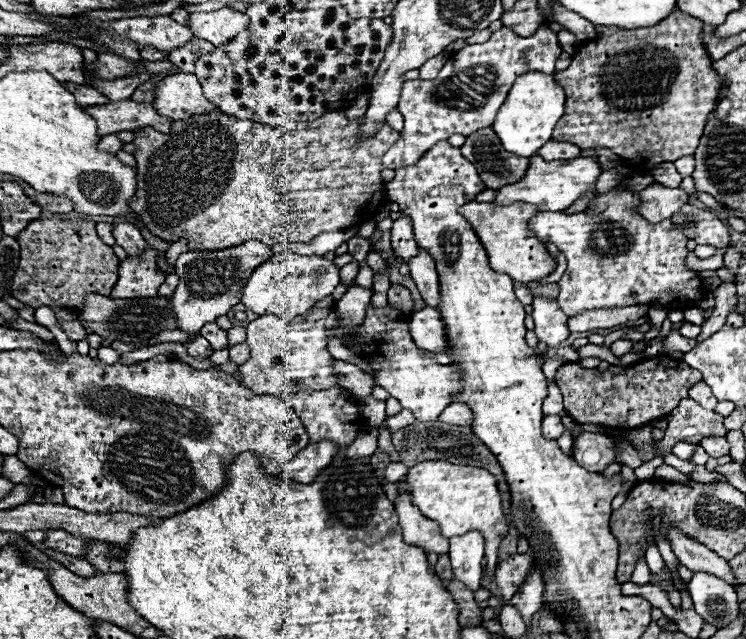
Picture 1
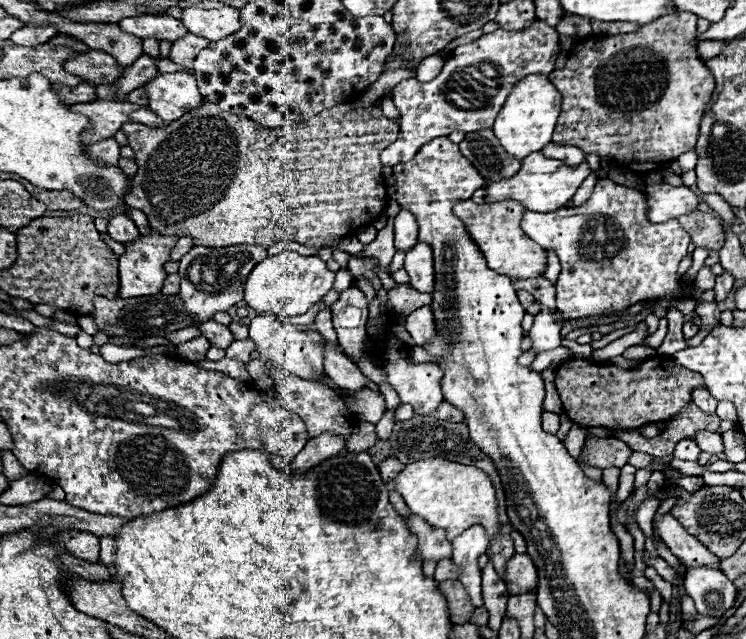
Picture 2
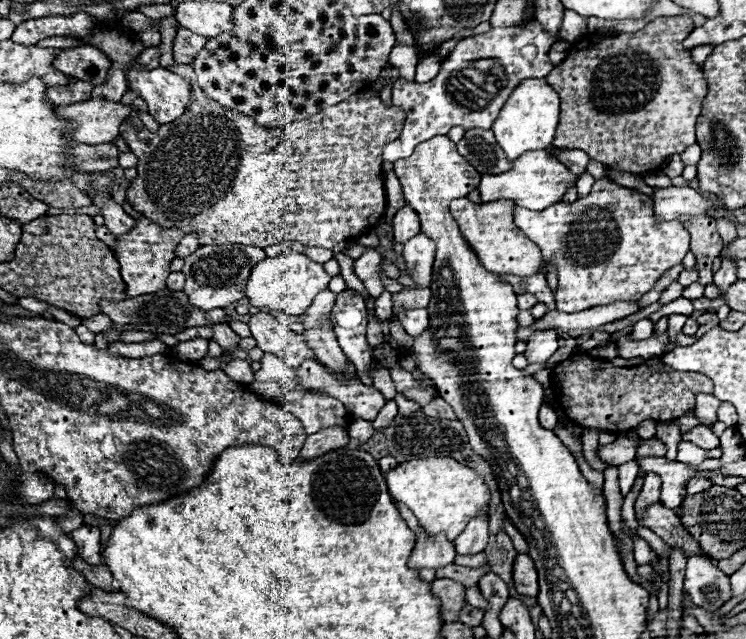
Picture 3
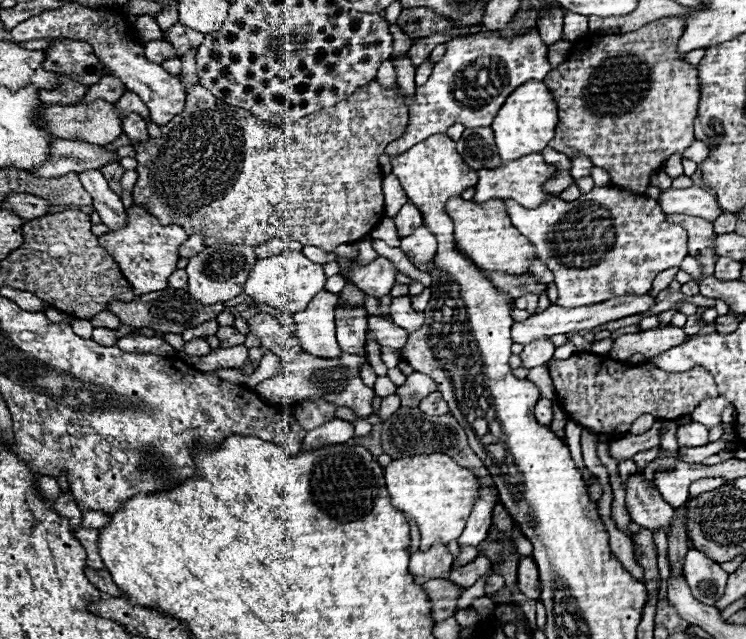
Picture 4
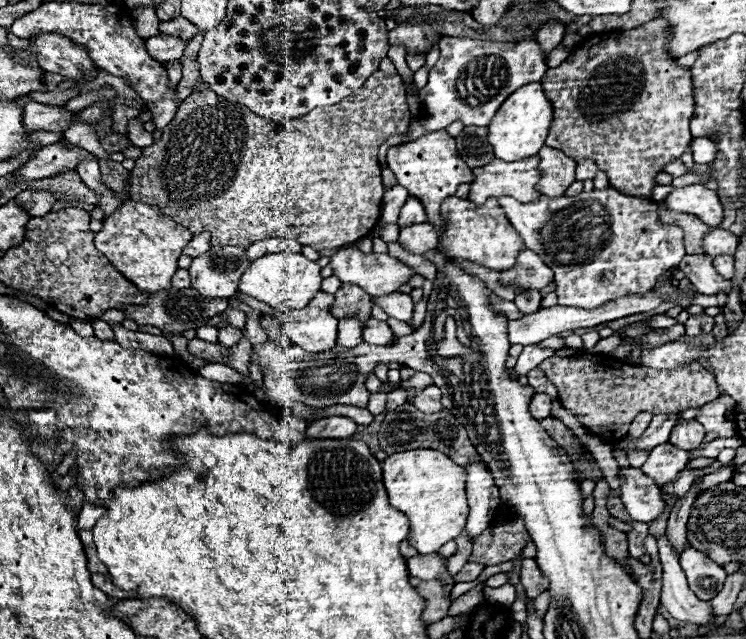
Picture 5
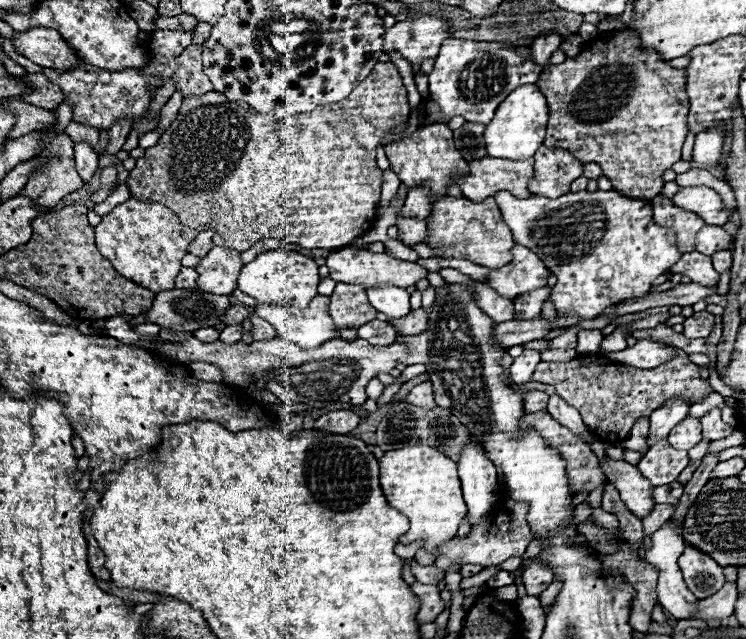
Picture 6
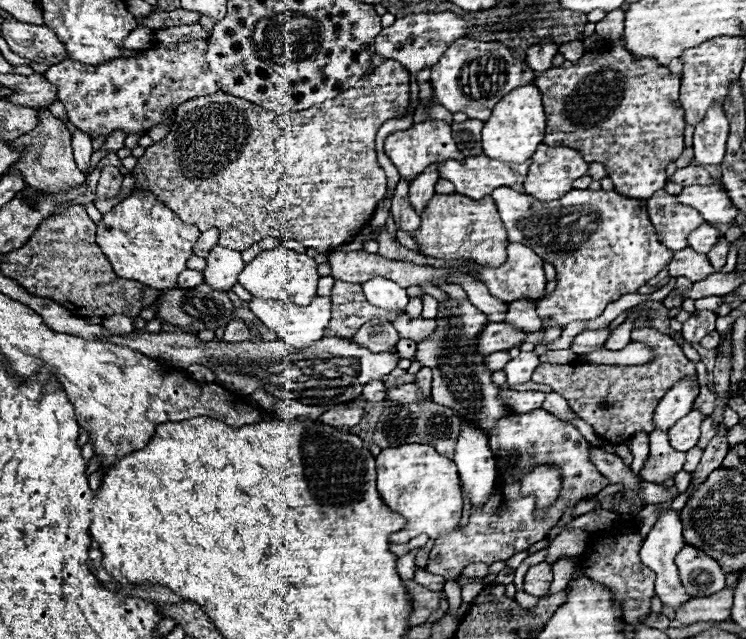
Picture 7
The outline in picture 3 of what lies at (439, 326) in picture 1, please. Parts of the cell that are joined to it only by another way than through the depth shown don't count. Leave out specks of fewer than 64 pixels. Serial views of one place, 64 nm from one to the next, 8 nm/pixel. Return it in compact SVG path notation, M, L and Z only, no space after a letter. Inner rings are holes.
M400 308L396 312L396 320L402 324L402 328L410 336L418 336L428 328L428 312L426 312L426 308L418 308L418 310Z

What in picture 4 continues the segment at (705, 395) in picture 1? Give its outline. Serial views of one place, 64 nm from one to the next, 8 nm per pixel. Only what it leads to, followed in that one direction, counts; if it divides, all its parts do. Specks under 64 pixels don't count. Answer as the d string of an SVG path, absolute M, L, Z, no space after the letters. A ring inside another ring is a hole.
M718 396L718 398L710 398L710 400L702 400L700 406L696 406L696 410L692 412L692 420L704 424L706 428L720 426L720 424L722 424L720 414L724 412L724 408L726 408L728 404L730 404L730 402L724 400L722 396Z

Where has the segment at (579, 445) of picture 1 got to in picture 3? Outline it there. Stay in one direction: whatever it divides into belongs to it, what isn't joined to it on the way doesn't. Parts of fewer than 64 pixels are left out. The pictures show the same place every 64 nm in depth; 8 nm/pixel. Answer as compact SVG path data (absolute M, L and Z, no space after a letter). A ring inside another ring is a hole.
M616 438L614 442L610 442L606 446L600 446L598 448L598 456L608 466L620 466L624 462L634 460L638 446L640 446L640 440L634 440L634 438Z

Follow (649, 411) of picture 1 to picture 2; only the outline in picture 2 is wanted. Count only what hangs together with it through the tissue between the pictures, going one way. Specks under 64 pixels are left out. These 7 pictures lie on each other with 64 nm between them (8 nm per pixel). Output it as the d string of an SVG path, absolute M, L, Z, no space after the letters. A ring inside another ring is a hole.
M656 354L650 360L644 360L632 370L618 368L614 364L598 366L590 360L566 360L556 368L554 378L556 390L560 394L566 416L580 426L604 426L630 430L640 428L648 422L668 420L692 402L694 388L706 388L704 378L698 372L686 368L670 368L664 374L664 356Z

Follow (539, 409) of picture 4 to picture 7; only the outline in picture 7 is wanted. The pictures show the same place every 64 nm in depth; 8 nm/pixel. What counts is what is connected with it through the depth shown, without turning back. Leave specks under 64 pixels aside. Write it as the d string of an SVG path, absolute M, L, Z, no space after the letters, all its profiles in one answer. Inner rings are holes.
M502 388L498 398L508 406L508 410L516 412L516 414L526 414L532 410L542 408L544 402L544 392L520 392L520 390L512 390L512 388Z

